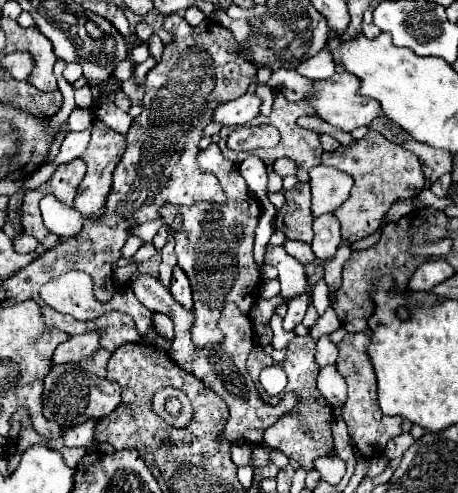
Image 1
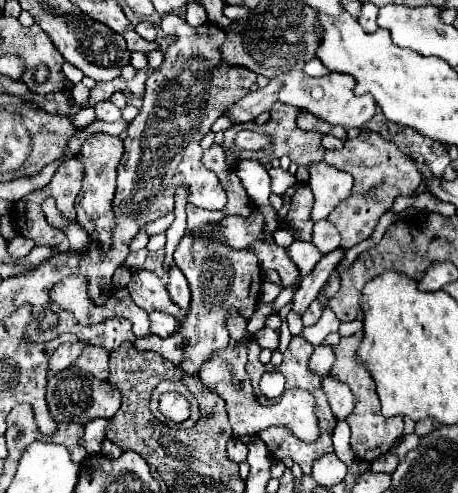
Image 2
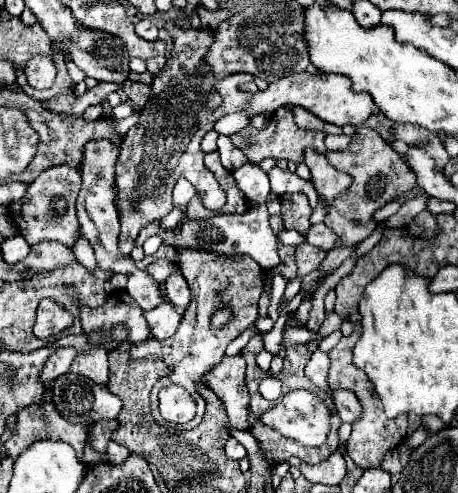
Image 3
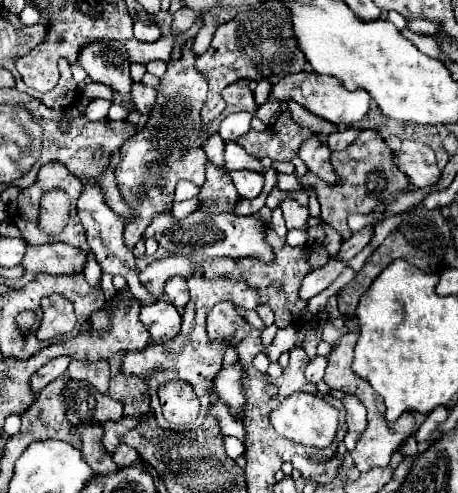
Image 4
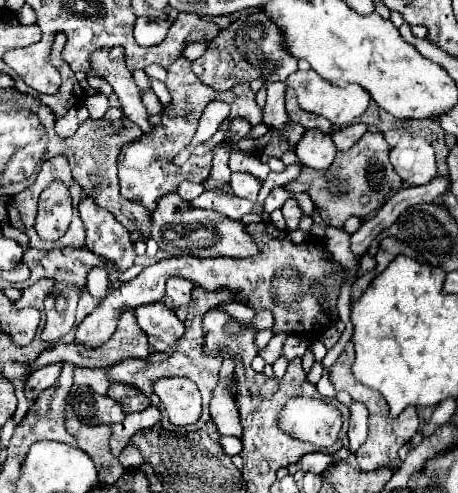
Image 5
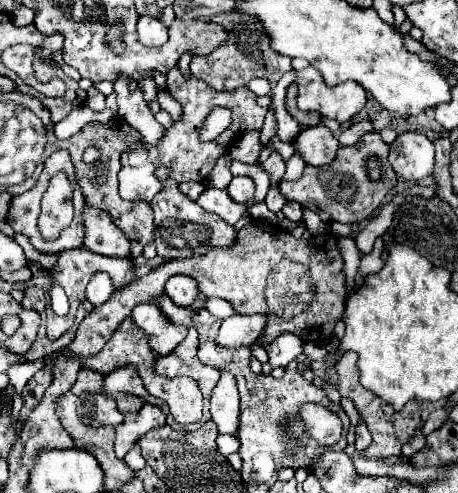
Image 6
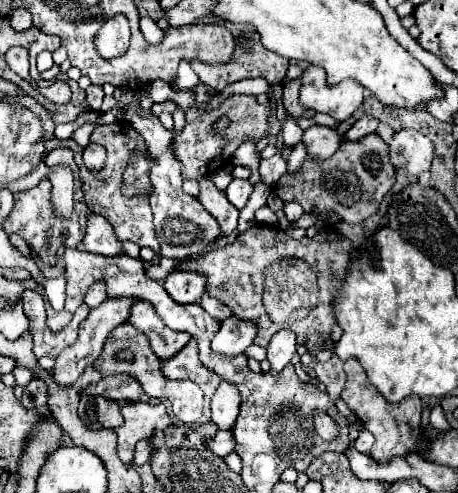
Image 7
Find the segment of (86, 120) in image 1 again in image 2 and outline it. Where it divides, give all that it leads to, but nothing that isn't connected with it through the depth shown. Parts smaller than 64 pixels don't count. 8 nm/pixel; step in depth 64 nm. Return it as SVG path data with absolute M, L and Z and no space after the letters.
M92 106L80 108L76 114L72 114L72 122L78 124L78 128L86 128L94 118L96 118L96 114L94 114L94 108Z

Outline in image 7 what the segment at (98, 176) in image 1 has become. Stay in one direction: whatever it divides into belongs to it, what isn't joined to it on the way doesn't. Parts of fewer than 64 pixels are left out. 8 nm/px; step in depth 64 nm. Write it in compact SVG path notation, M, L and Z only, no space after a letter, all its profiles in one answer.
M94 212L88 216L88 228L86 228L86 236L82 244L84 244L84 250L92 254L118 256L122 252L122 242L112 230L112 224L108 224L104 216Z

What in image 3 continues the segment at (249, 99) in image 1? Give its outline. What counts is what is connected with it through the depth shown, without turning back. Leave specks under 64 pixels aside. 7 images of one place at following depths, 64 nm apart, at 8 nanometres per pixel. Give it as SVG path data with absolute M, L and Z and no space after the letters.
M290 72L285 74L276 82L272 82L266 90L258 92L252 96L244 112L248 116L264 114L264 112L274 112L278 106L302 106L314 116L320 116L320 120L326 120L330 124L338 126L360 126L364 120L370 118L374 100L372 96L360 92L352 92L352 80L346 80L346 76L340 74L312 74L304 72Z

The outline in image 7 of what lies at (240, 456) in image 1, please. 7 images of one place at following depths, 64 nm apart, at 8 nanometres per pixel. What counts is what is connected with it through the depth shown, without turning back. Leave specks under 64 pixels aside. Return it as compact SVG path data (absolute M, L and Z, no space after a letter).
M218 432L218 436L206 440L206 444L208 444L210 452L214 452L216 456L222 456L222 458L228 456L236 446L236 442L232 438L232 432Z

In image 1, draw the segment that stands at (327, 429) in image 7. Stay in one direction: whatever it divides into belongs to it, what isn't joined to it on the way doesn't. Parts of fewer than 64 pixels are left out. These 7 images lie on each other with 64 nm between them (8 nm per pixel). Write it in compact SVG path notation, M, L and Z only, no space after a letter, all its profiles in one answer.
M140 274L140 292L134 292L136 296L144 294L144 300L140 300L148 310L166 314L174 320L176 326L176 336L172 340L172 348L170 348L170 358L184 368L186 372L194 374L196 378L200 378L212 392L216 392L230 410L230 418L228 424L224 428L224 432L218 436L220 442L250 442L250 444L262 444L264 442L264 432L266 428L270 428L286 410L292 408L294 404L294 396L286 394L284 400L278 406L270 406L266 404L256 386L254 380L248 376L246 370L246 358L254 348L254 326L250 322L248 316L244 316L236 304L226 304L226 308L222 310L222 316L218 320L218 328L224 332L226 336L226 346L224 348L216 348L216 350L208 350L208 348L196 348L196 344L190 338L190 328L194 326L194 314L192 310L182 308L174 296L160 284L158 278L150 276L150 274Z

